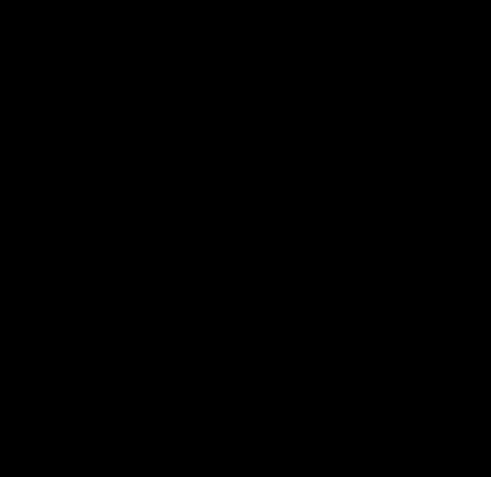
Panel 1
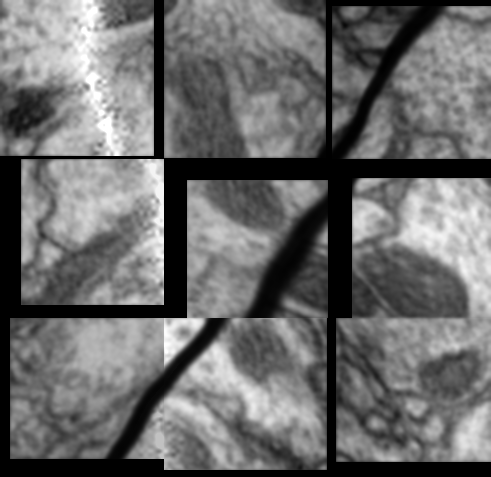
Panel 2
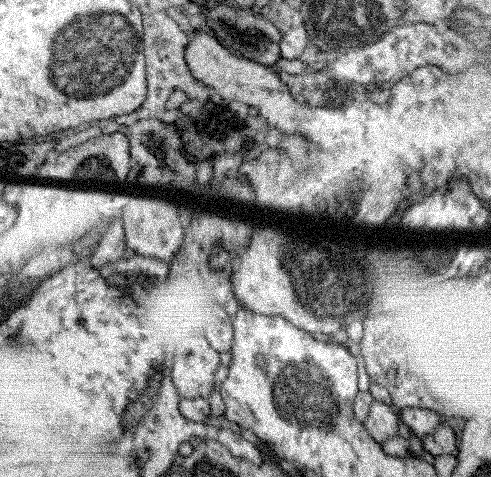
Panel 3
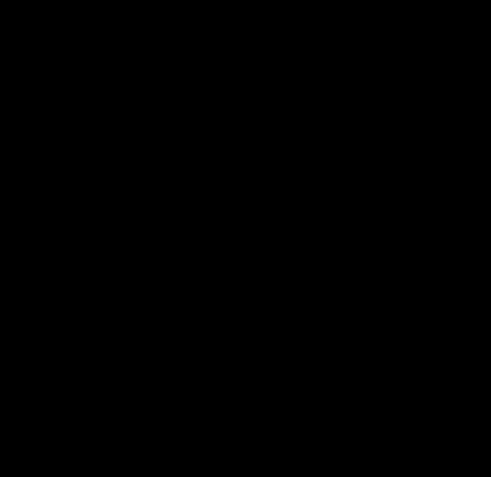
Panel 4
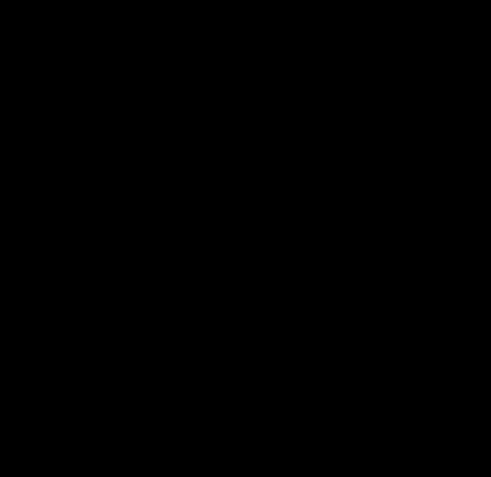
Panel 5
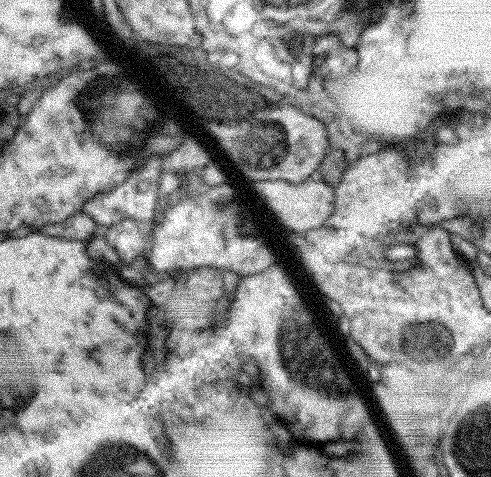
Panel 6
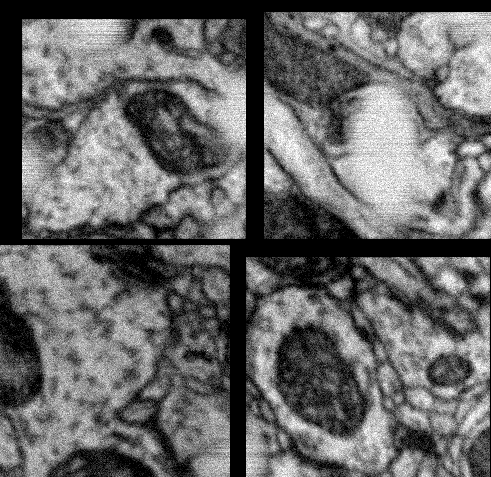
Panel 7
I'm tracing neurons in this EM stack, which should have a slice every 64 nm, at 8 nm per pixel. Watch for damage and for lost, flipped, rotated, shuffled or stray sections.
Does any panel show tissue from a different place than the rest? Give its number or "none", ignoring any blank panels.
none

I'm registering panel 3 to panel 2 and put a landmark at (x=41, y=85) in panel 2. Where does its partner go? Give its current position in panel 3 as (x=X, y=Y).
(x=12, y=134)

